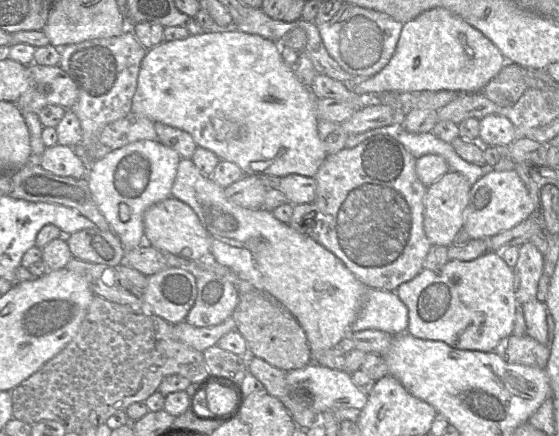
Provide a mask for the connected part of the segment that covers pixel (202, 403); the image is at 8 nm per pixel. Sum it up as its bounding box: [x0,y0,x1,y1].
[192,383,235,418]

